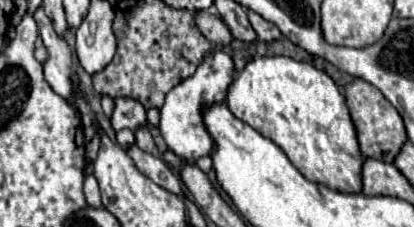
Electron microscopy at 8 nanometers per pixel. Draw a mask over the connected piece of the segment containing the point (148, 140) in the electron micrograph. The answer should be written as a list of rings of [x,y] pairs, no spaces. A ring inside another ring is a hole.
[[[145,126],[135,132],[135,142],[145,152],[157,152],[157,146],[155,146],[155,142],[153,142],[153,138],[151,138],[151,134],[149,134],[149,130]]]

